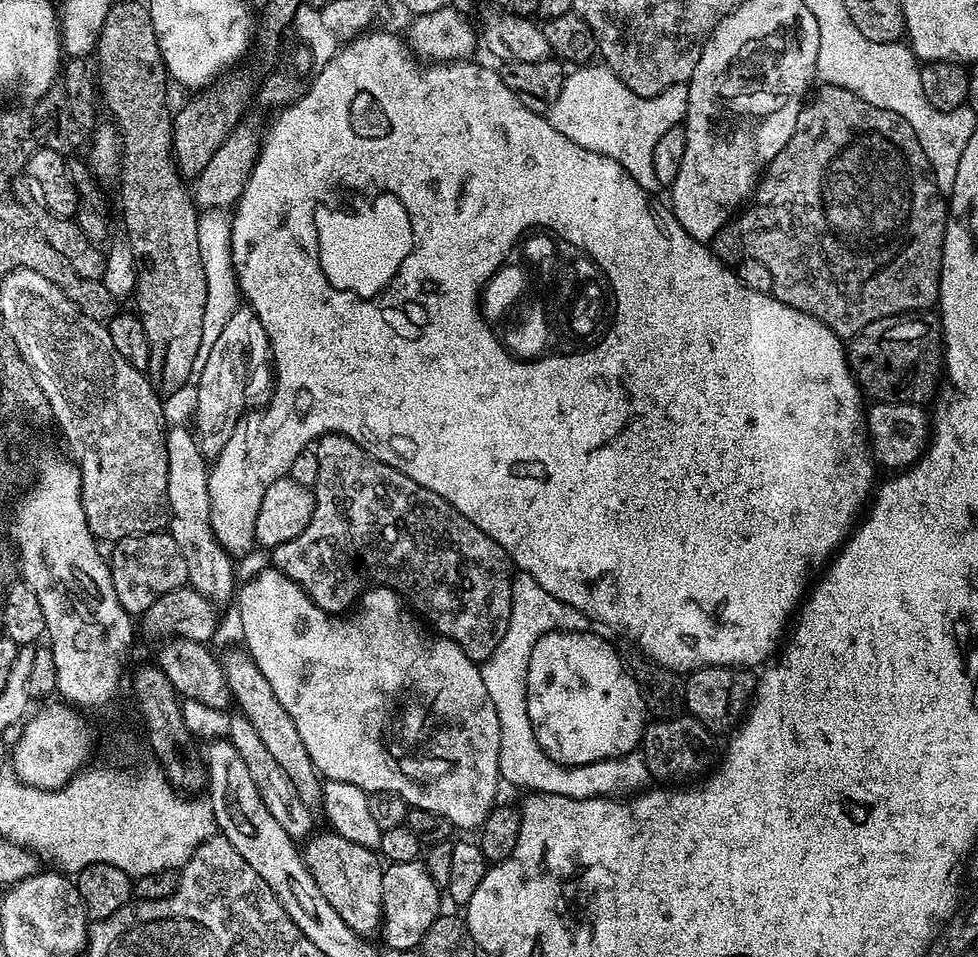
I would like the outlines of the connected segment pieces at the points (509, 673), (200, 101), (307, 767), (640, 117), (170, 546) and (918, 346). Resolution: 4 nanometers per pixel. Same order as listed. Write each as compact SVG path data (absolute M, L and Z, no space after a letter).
M517 571L512 581L512 605L510 606L510 622L506 626L506 634L502 642L490 654L490 658L480 664L482 682L486 682L486 694L490 702L494 702L494 711L498 714L498 730L500 731L500 779L505 785L513 784L516 788L528 788L529 793L545 792L546 794L562 794L566 798L628 798L649 787L652 775L643 751L627 752L618 758L599 760L589 764L559 764L554 762L538 746L534 738L532 723L528 717L528 667L530 654L538 642L551 632L591 632L594 624L582 610L574 610L574 606L566 606L554 594L542 590L530 574Z
M225 74L212 84L211 87L203 89L189 104L184 104L180 109L175 109L172 117L172 154L179 169L181 177L195 178L206 170L206 162L214 158L214 150L222 146L222 142L235 130L236 125L245 119L244 111L248 108L248 103L254 100L254 84L246 77L240 76L237 80L231 80L231 75Z
M240 646L229 648L232 649L222 656L222 667L235 707L240 707L237 708L239 715L246 717L250 726L258 730L258 738L262 738L266 751L274 757L274 762L278 762L278 766L282 766L290 782L294 782L294 790L298 790L298 798L302 798L302 802L306 802L308 808L319 809L322 777L317 772L310 754L306 754L306 745L298 735L298 729L294 727L294 718L286 714L286 709L282 707L282 702L278 702L274 690L270 690L270 682L266 682L266 674L258 670L258 666L247 651Z
M589 62L573 67L565 75L562 94L558 94L546 115L558 134L566 134L570 142L578 142L578 146L594 150L594 154L614 158L640 188L652 194L658 188L654 174L654 146L666 130L683 125L688 115L688 85L670 86L657 96L639 96L603 63Z
M167 531L127 536L115 541L111 548L110 567L114 594L118 594L118 602L129 614L147 612L150 606L154 606L154 602L158 602L158 598L162 598L162 594L170 594L170 590L178 590L188 584L188 571L182 550L178 550L178 542L174 542Z
M905 314L878 318L870 326L862 329L857 336L851 337L847 345L848 363L852 375L856 377L863 395L876 402L906 402L923 405L937 395L942 380L942 337L940 322L932 314Z

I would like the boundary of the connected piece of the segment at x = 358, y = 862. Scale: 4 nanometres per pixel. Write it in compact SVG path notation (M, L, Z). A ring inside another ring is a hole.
M331 830L317 831L309 835L302 844L302 855L305 866L314 876L314 882L318 882L318 890L326 897L326 902L334 906L334 911L340 915L342 922L350 926L359 936L372 938L382 928L382 878L384 868L379 855L372 848L362 846L358 842L350 842L350 838L342 838L337 832Z

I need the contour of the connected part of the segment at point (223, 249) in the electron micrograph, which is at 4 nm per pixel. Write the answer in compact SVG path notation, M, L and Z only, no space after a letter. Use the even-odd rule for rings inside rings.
M208 210L198 222L198 250L202 254L202 270L206 274L206 314L202 314L202 342L194 358L193 373L199 374L210 358L210 346L222 334L222 326L230 322L236 309L241 307L240 288L236 285L236 275L232 269L232 222L224 210Z

